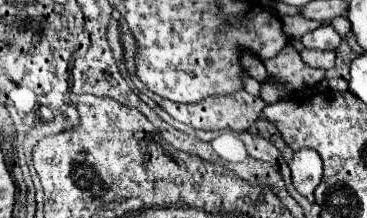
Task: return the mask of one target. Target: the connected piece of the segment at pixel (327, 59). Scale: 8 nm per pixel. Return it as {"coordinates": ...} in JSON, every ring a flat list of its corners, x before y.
{"coordinates":[[305,48,301,52,301,58,307,64,317,66,317,68,325,68,325,70,333,68,333,64,335,64,335,52,331,52,331,50,307,50]]}

